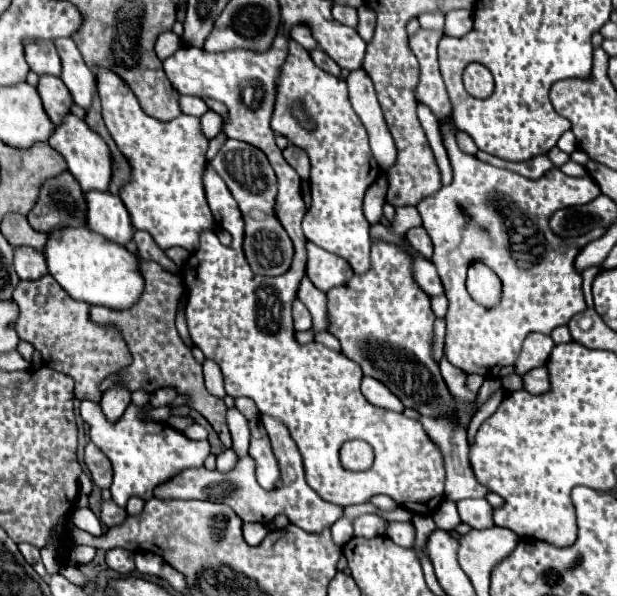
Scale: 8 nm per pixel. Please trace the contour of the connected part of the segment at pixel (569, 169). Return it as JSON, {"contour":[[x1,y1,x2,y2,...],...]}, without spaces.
{"contour":[[567,161,567,163,561,167,561,171,563,171,565,175,571,175,571,177,585,177,585,175,587,175,587,169,585,169,583,165,575,163,575,161]]}

